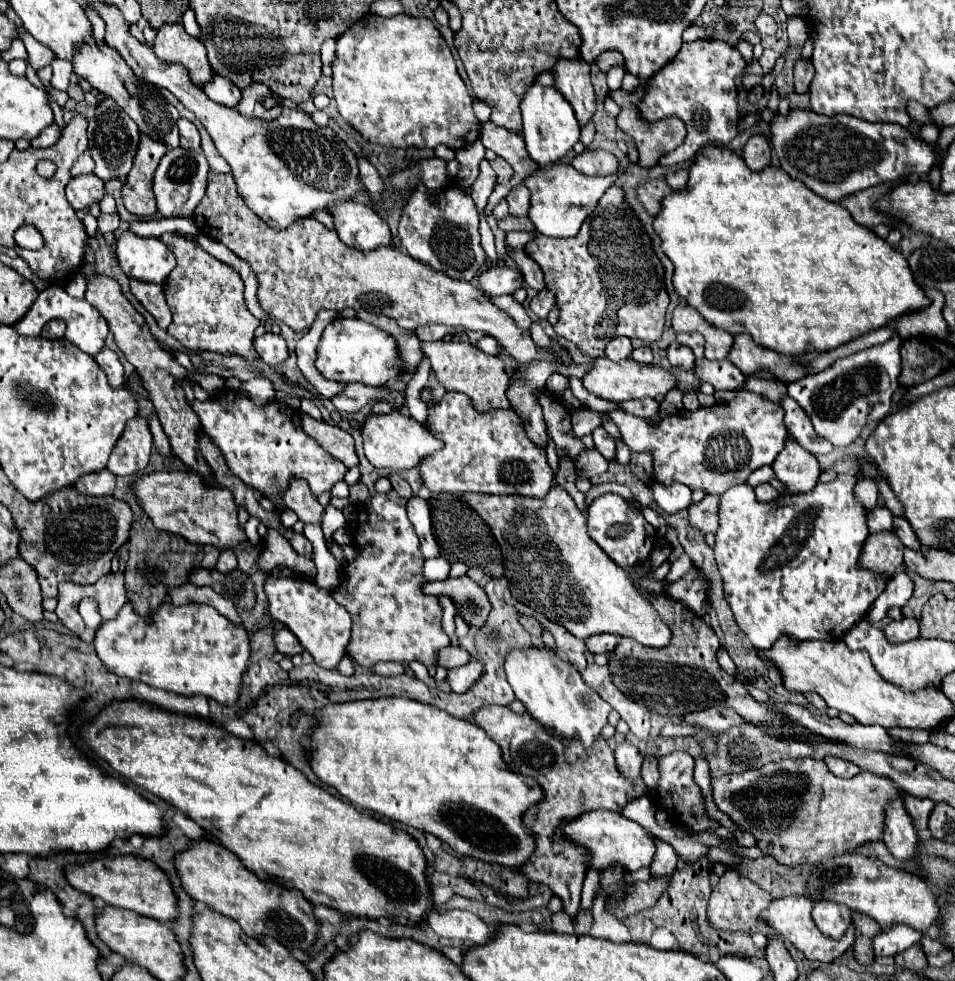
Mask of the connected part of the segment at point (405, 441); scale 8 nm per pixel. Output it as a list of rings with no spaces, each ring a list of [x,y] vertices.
[[[391,412],[391,414],[371,414],[367,418],[367,422],[363,424],[361,428],[361,436],[363,436],[363,442],[365,442],[365,456],[367,460],[377,466],[377,468],[391,468],[391,470],[409,470],[409,468],[417,468],[417,464],[425,458],[425,456],[431,456],[433,452],[441,450],[443,444],[441,440],[437,440],[425,424],[419,424],[415,418],[403,414],[403,412]]]

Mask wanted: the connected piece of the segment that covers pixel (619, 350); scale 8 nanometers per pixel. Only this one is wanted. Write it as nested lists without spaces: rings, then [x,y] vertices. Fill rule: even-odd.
[[[613,338],[609,340],[609,344],[605,346],[605,356],[619,362],[631,356],[631,340],[629,338]]]

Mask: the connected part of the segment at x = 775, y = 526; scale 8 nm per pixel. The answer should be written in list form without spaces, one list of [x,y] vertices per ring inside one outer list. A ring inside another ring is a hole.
[[[839,474],[833,482],[819,482],[813,492],[799,496],[779,496],[773,502],[757,502],[747,484],[737,484],[721,494],[719,530],[715,558],[723,578],[725,598],[735,614],[739,628],[757,650],[769,650],[781,636],[793,642],[829,640],[837,642],[843,634],[865,618],[867,608],[885,590],[889,574],[873,574],[859,566],[859,556],[869,536],[867,508],[855,498],[857,476]]]

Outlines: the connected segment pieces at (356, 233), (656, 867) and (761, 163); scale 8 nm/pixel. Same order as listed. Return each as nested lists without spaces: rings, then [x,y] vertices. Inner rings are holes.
[[[337,202],[329,214],[335,218],[335,230],[339,238],[357,250],[373,250],[385,244],[393,244],[391,230],[377,212],[365,202]]]
[[[655,840],[655,848],[657,848],[657,854],[655,854],[653,864],[651,864],[651,874],[653,876],[671,876],[677,868],[675,850],[663,840]]]
[[[759,134],[751,136],[747,140],[747,144],[743,146],[743,154],[741,156],[743,156],[745,164],[749,166],[749,170],[753,170],[753,172],[759,172],[759,170],[767,168],[769,162],[771,162],[769,140],[765,136],[759,136]]]

